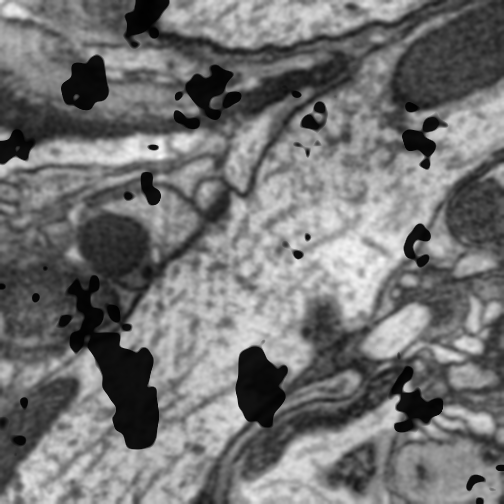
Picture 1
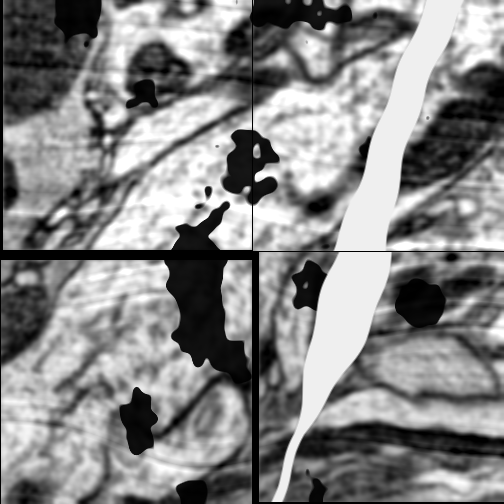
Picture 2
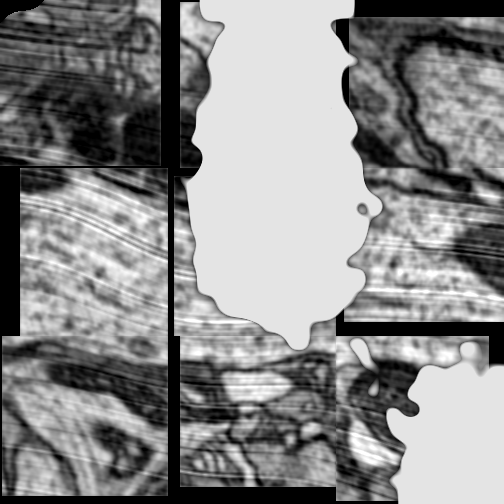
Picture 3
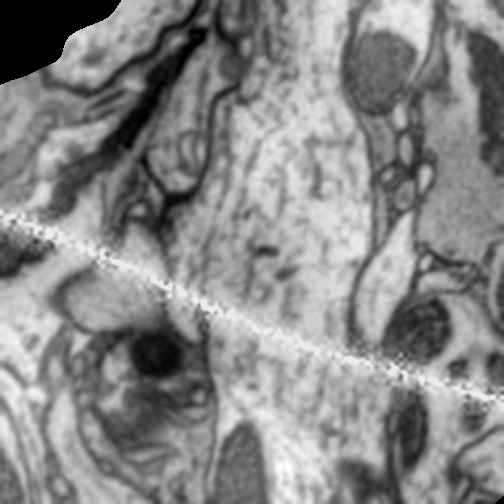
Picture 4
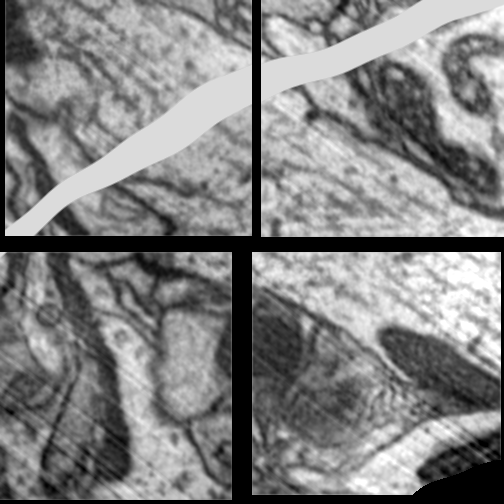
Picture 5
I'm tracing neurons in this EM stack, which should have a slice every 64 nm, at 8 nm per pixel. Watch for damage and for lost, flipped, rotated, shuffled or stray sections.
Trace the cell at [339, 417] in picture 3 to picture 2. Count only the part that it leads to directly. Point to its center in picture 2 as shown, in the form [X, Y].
[61, 233]

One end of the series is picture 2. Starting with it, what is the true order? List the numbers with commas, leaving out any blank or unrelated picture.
2, 4, 5, 3, 1

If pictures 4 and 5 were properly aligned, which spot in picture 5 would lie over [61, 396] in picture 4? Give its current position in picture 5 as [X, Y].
[268, 474]

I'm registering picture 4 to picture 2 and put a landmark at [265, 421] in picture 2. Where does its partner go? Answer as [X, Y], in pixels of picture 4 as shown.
[132, 163]

